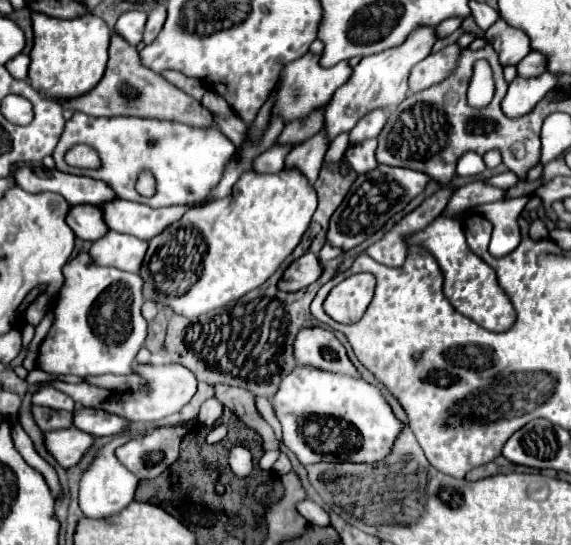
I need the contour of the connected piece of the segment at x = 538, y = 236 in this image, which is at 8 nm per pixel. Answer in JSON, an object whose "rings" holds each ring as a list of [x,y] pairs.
{"rings":[[[536,216],[532,218],[532,226],[530,226],[530,230],[528,230],[528,236],[530,236],[532,240],[544,240],[544,238],[548,238],[546,226],[544,226]]]}

